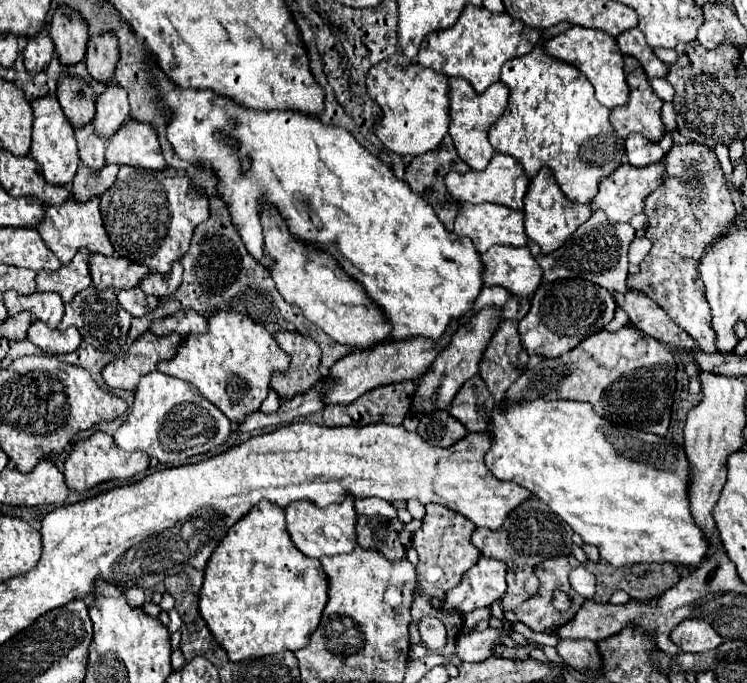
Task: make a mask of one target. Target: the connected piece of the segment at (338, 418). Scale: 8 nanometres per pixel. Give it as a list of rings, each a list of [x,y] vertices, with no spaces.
[[[407,380],[407,382],[399,382],[399,384],[379,386],[347,406],[325,406],[325,410],[323,410],[325,426],[369,426],[369,424],[379,424],[379,422],[401,424],[411,410],[415,390],[417,390],[415,382]]]

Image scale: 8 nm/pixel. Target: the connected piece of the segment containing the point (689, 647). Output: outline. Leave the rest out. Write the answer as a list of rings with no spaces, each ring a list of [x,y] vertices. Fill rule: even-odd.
[[[687,620],[675,626],[675,630],[671,632],[671,642],[683,652],[703,652],[709,648],[717,648],[723,640],[711,626],[707,626],[707,622]]]

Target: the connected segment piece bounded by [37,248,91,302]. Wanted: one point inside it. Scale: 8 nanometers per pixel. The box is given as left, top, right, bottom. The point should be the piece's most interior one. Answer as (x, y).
(73, 277)

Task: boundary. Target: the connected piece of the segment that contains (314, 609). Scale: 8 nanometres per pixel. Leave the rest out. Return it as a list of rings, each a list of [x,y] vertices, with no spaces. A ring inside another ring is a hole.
[[[259,502],[247,518],[241,518],[215,548],[215,554],[205,566],[205,582],[199,594],[199,614],[207,622],[215,640],[227,650],[233,662],[251,656],[271,656],[277,652],[297,652],[307,646],[311,634],[321,622],[323,606],[327,604],[329,582],[321,570],[321,562],[307,558],[295,548],[285,528],[285,510],[271,504]]]

